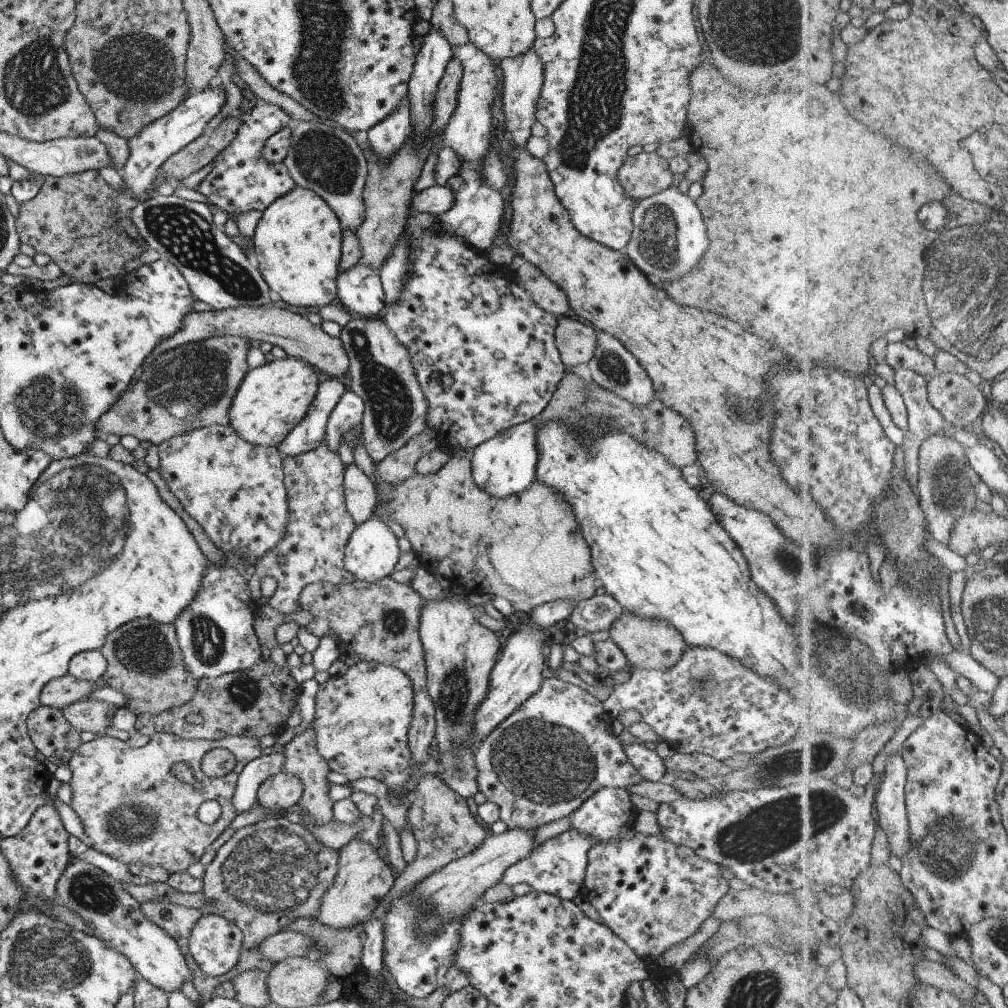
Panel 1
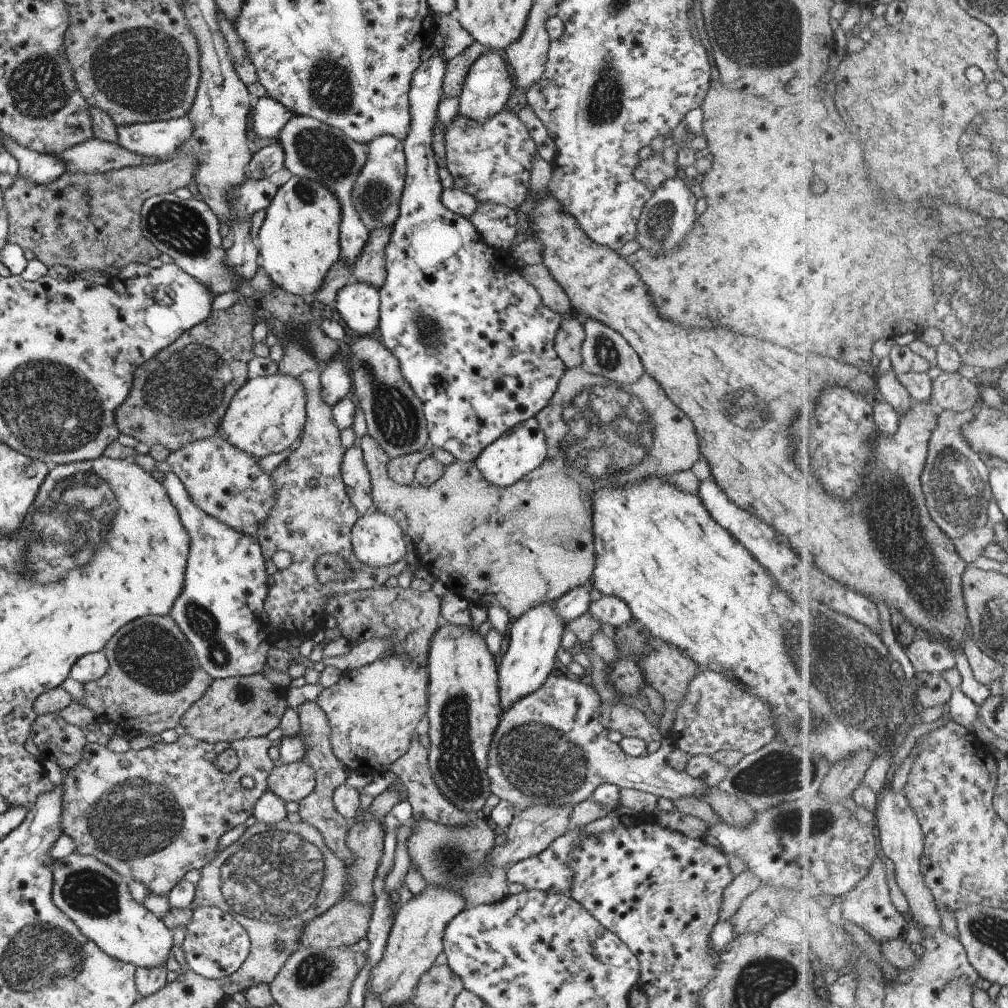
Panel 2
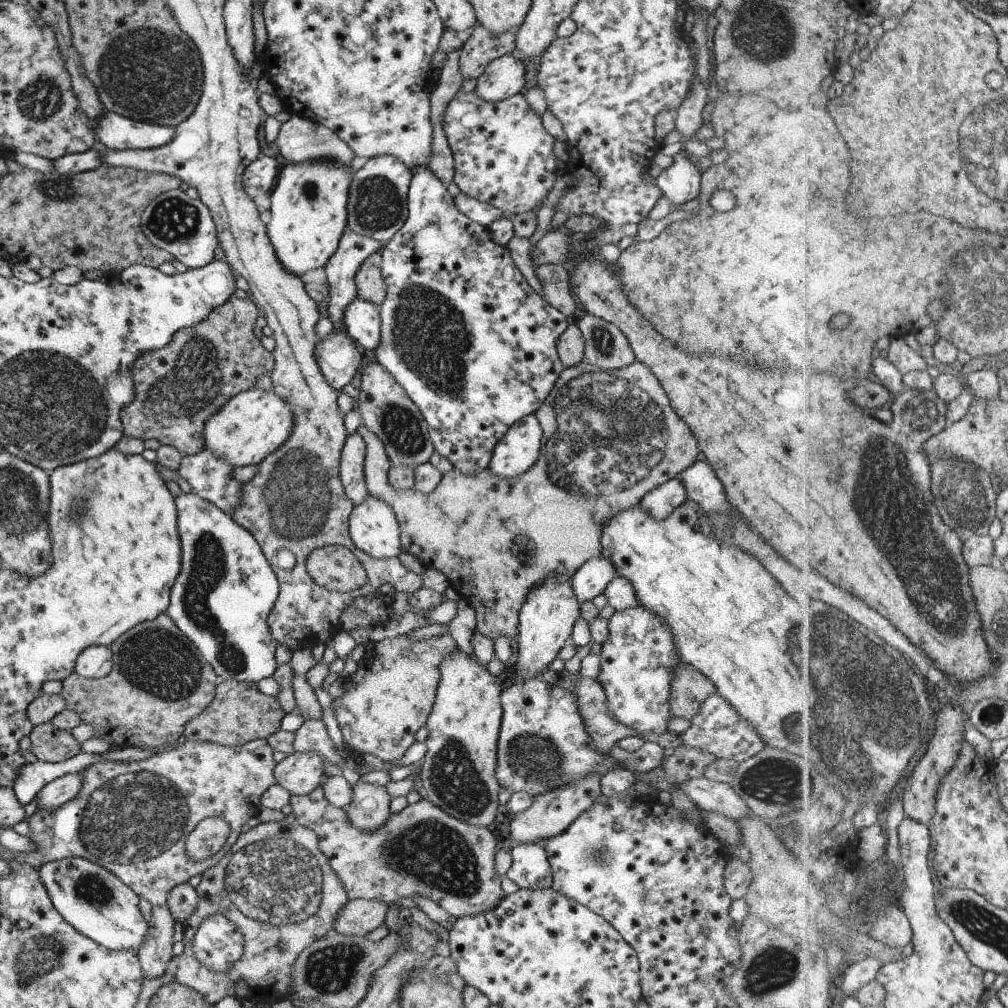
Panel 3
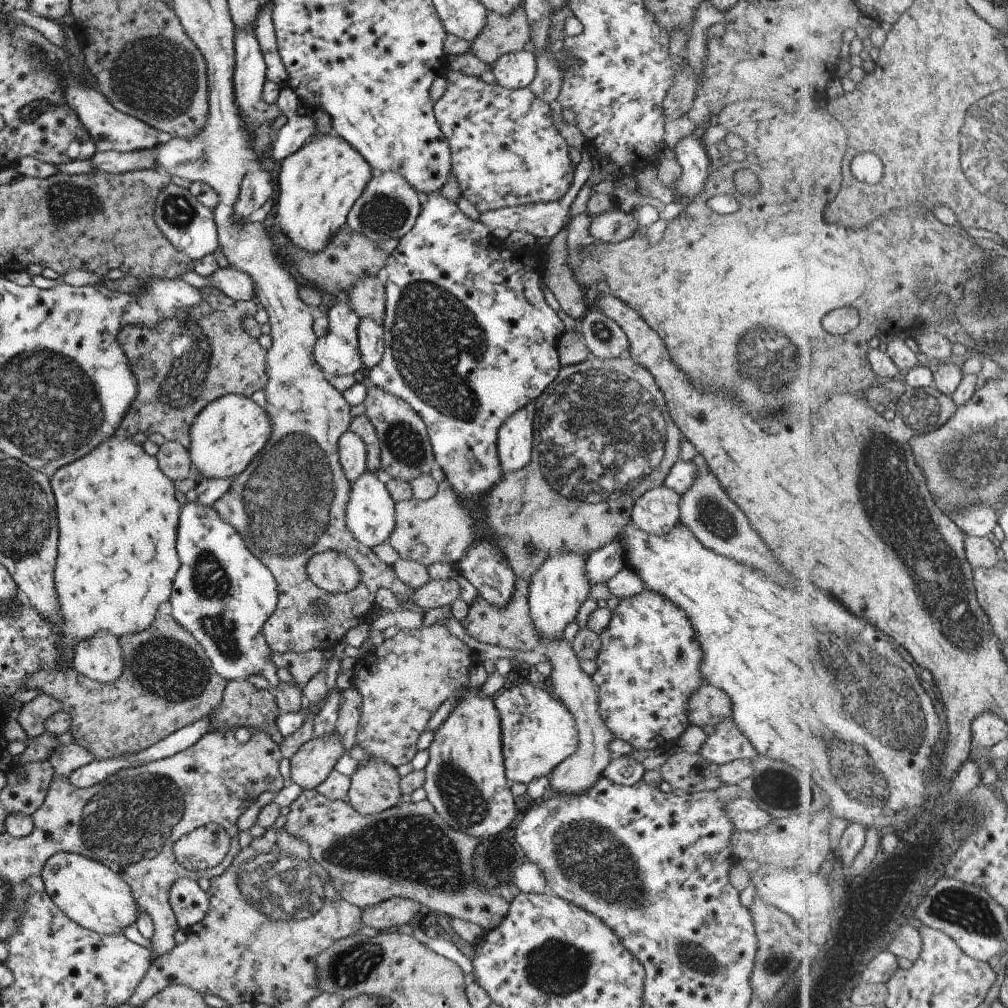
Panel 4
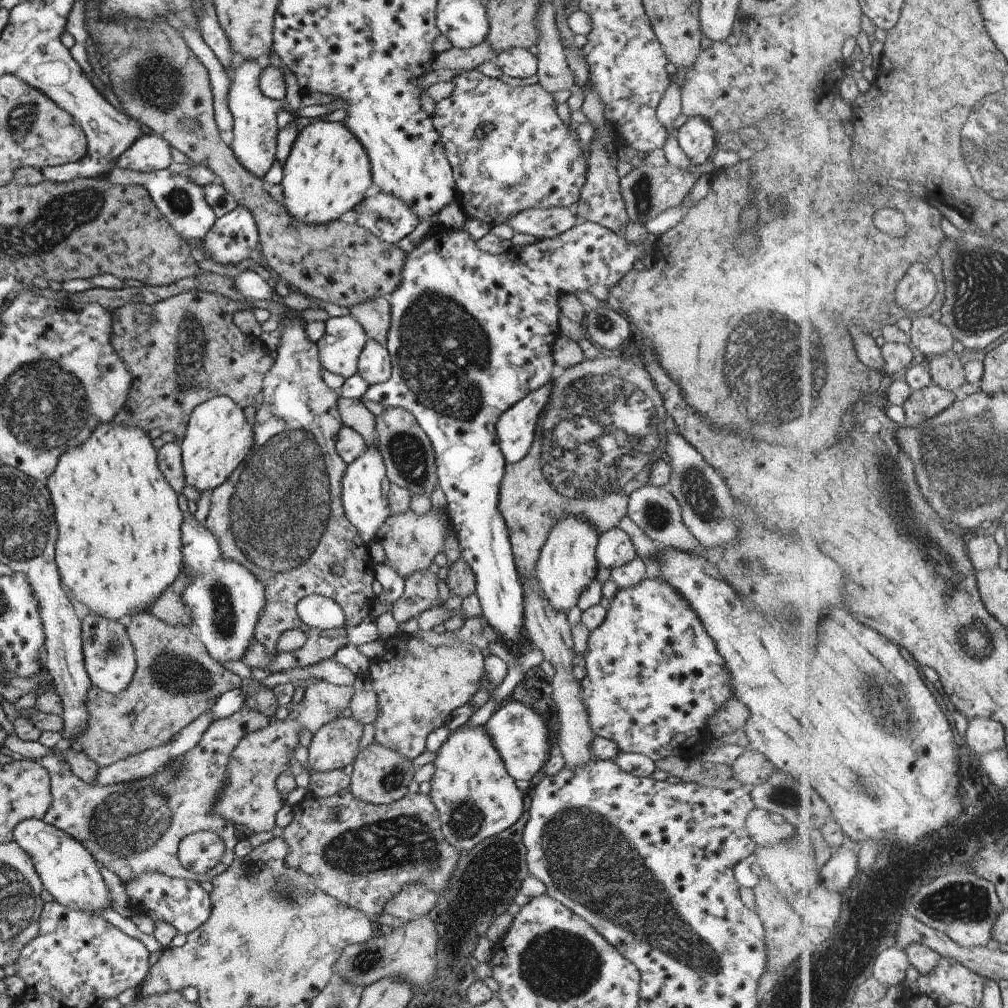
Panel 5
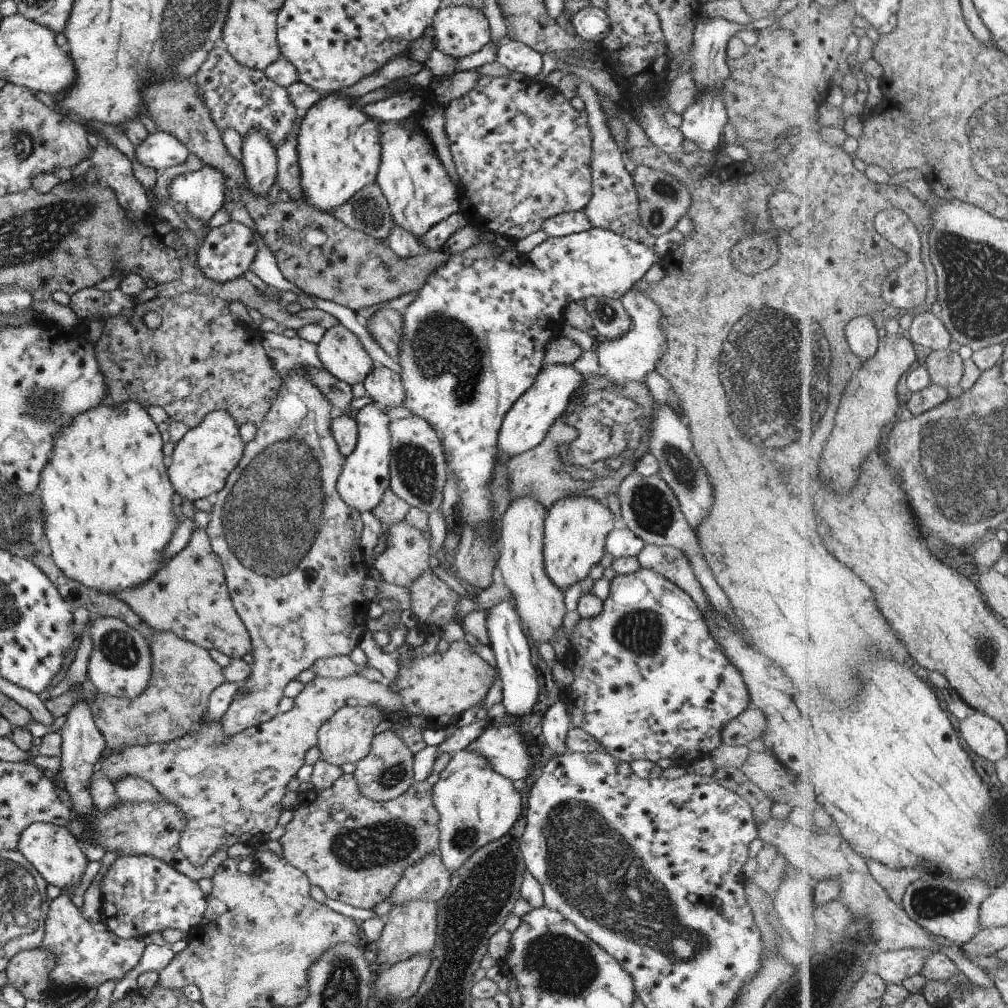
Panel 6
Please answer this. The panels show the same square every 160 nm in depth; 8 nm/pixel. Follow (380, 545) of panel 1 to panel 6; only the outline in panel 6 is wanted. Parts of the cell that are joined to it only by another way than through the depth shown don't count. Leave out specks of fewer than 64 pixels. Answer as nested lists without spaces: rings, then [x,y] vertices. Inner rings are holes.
[[[367,403],[354,414],[356,420],[356,443],[353,450],[344,457],[342,469],[337,477],[334,490],[347,507],[356,511],[371,510],[388,488],[390,434],[387,416],[376,403]]]

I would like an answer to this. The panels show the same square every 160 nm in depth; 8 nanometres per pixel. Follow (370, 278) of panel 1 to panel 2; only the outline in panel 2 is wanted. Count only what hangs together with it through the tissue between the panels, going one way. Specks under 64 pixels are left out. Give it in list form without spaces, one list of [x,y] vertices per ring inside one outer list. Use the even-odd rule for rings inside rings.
[[[352,279],[337,291],[332,306],[353,335],[367,337],[376,334],[378,304],[378,290],[375,287]]]

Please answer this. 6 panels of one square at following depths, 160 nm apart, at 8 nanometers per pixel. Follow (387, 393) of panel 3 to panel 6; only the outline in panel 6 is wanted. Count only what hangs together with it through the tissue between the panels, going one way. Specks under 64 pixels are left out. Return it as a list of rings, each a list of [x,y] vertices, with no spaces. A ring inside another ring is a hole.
[[[415,415],[390,422],[388,488],[410,507],[423,512],[437,511],[442,501],[442,488],[447,477],[447,466],[439,444],[437,432],[430,424]]]

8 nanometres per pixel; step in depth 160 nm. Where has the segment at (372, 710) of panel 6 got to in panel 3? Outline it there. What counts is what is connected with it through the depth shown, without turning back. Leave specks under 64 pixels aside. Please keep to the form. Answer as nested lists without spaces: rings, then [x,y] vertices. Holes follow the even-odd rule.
[[[318,752],[291,753],[285,755],[273,769],[276,784],[291,795],[306,795],[320,786],[325,758]]]

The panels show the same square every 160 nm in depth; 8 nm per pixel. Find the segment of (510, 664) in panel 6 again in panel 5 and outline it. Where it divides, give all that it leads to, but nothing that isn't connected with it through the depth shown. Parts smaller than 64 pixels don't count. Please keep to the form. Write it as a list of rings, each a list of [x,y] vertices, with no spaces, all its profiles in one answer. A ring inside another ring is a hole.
[[[583,222],[579,226],[573,226],[566,232],[563,232],[557,238],[545,238],[547,242],[547,256],[545,256],[545,270],[529,270],[527,265],[529,256],[533,256],[533,244],[517,247],[502,254],[491,255],[487,252],[481,252],[475,245],[475,239],[472,238],[465,230],[448,230],[440,224],[435,227],[431,226],[429,232],[425,232],[425,238],[415,244],[415,248],[405,252],[403,264],[401,264],[401,282],[397,284],[397,288],[393,288],[393,292],[388,295],[390,324],[387,330],[385,347],[389,354],[390,376],[385,382],[380,384],[371,384],[362,398],[369,400],[369,402],[377,402],[383,407],[398,407],[407,410],[409,414],[415,418],[417,425],[422,429],[422,432],[427,436],[433,448],[436,478],[438,487],[445,495],[445,513],[451,525],[455,529],[455,539],[457,546],[459,546],[459,560],[463,560],[465,566],[469,566],[474,580],[474,594],[481,606],[481,615],[490,628],[497,636],[501,636],[501,640],[505,642],[505,648],[511,654],[518,654],[517,646],[521,642],[521,626],[523,614],[523,590],[521,587],[520,576],[515,569],[510,550],[510,542],[508,540],[508,531],[497,510],[498,493],[500,482],[505,472],[505,460],[498,448],[497,438],[495,436],[495,424],[499,416],[516,404],[521,398],[525,398],[529,392],[543,387],[551,379],[551,370],[553,366],[553,356],[551,350],[553,342],[560,336],[560,327],[558,324],[559,311],[557,307],[557,298],[561,294],[577,294],[577,292],[589,292],[598,301],[605,302],[607,290],[617,284],[621,280],[621,276],[625,276],[633,264],[637,260],[643,260],[645,256],[651,257],[652,246],[647,242],[625,242],[625,238],[620,233],[613,233],[611,230],[604,228],[596,223]]]

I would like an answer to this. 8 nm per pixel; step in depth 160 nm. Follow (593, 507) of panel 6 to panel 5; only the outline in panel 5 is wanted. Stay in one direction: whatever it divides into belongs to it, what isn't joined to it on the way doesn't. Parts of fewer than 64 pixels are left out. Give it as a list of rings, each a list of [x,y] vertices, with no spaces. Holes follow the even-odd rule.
[[[569,515],[561,516],[561,520],[549,530],[541,546],[533,576],[537,588],[541,588],[541,596],[553,610],[567,613],[576,606],[581,592],[594,580],[597,571],[594,553],[598,536],[587,520]]]

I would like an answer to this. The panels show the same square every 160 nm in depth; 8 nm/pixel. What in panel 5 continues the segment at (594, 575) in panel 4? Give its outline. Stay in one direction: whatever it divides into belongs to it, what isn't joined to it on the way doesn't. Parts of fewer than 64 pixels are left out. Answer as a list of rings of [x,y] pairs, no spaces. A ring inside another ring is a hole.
[[[618,527],[611,528],[598,536],[594,556],[597,567],[609,570],[636,558],[635,550],[627,534]]]

